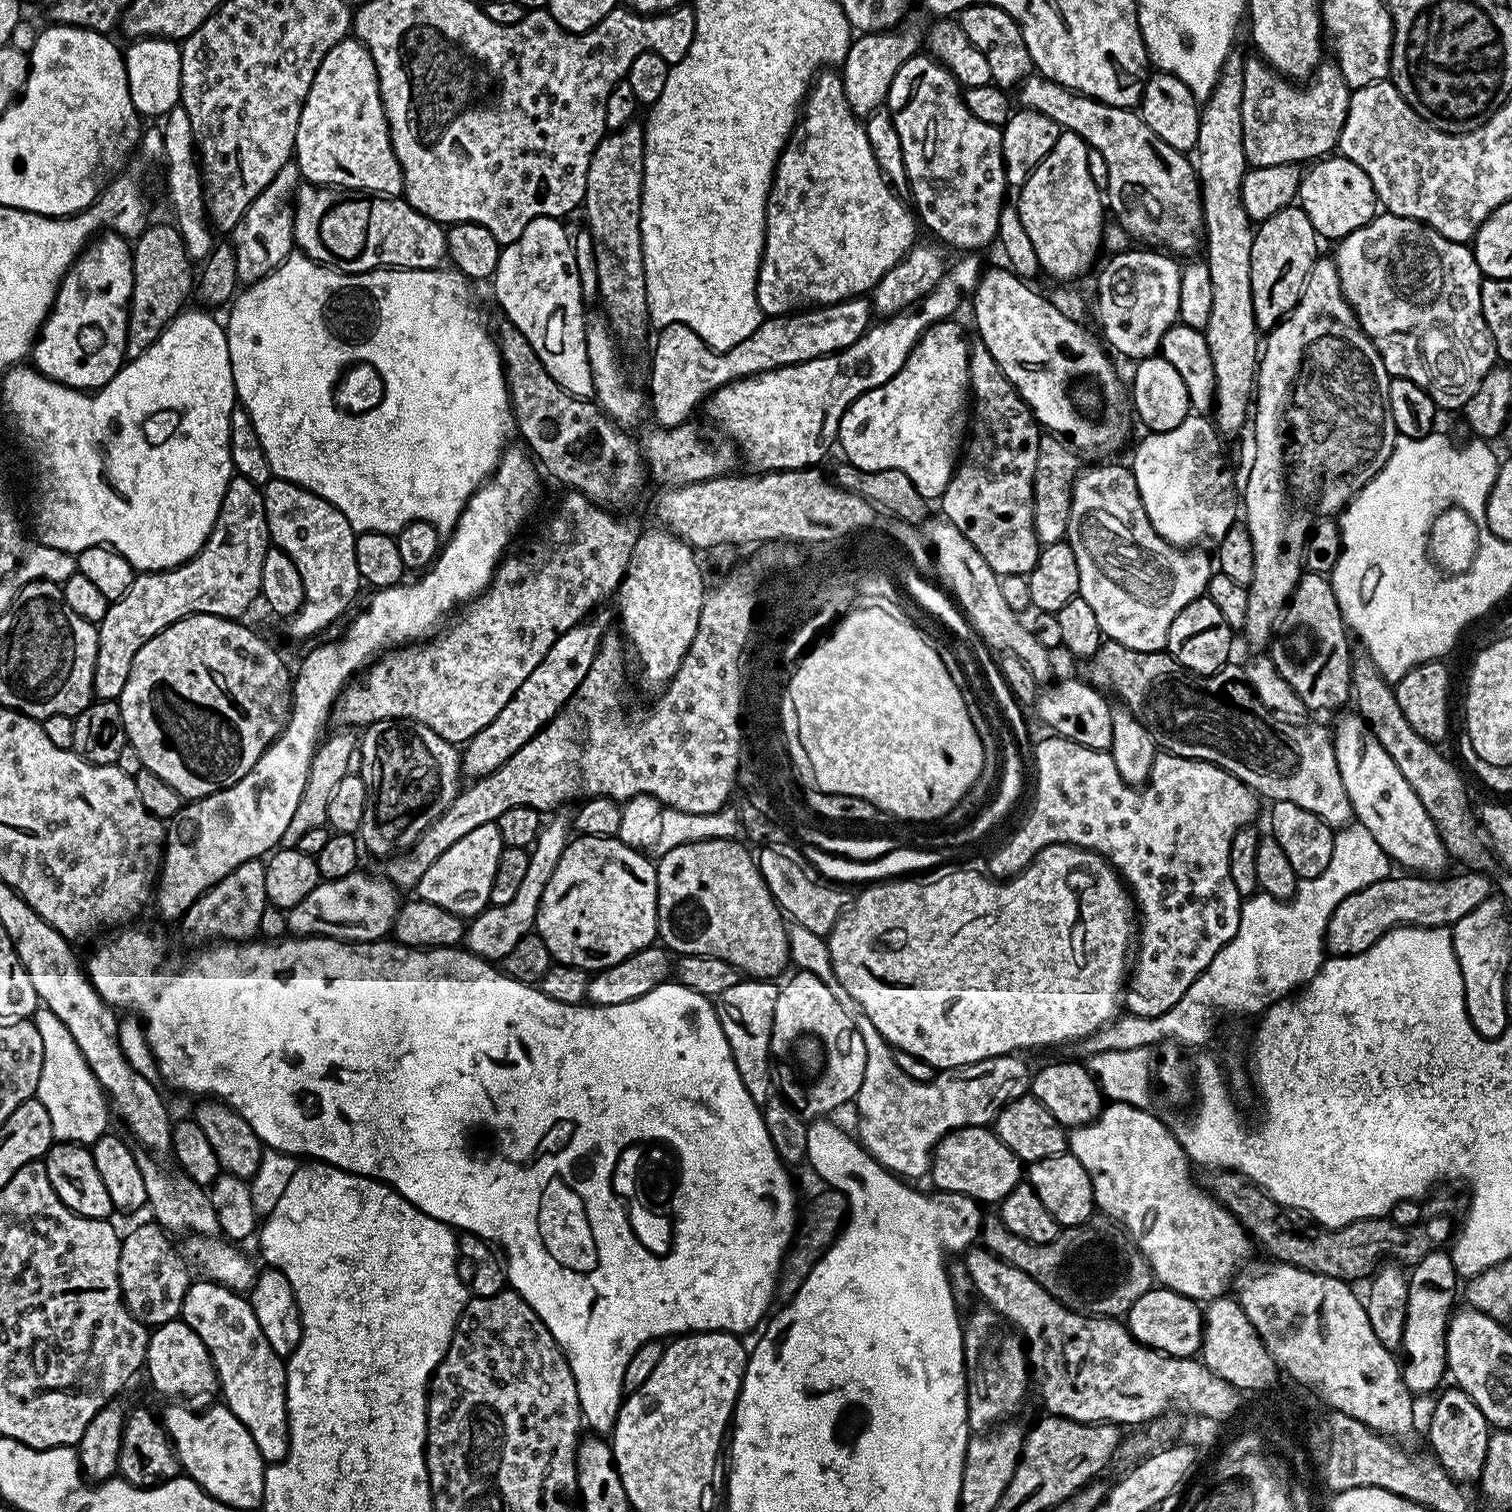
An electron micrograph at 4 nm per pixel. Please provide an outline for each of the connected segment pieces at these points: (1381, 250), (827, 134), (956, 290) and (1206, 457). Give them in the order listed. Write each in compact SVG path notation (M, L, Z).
M1392 212L1377 214L1366 226L1354 230L1348 236L1343 236L1335 245L1335 248L1334 259L1342 290L1362 326L1362 330L1368 335L1370 342L1378 350L1389 377L1414 382L1422 390L1426 390L1426 394L1430 394L1430 398L1436 403L1437 409L1463 409L1464 404L1470 402L1474 390L1478 390L1482 378L1486 378L1486 374L1497 363L1494 342L1490 338L1490 330L1482 318L1482 294L1480 293L1482 273L1476 261L1475 251L1468 244L1459 244L1442 234L1438 234L1427 224L1419 224L1417 220L1395 216Z
M832 70L821 71L808 89L802 115L776 163L776 175L772 178L764 253L756 283L760 311L768 318L787 316L871 293L876 283L913 248L917 239L917 221L909 205L900 200L903 199L893 192L874 158L864 120L850 110L843 75Z
M964 254L960 261L956 265L949 267L944 273L944 277L938 282L938 286L934 286L934 290L930 290L930 294L926 294L920 299L919 304L915 305L914 310L906 312L897 312L896 315L881 319L879 322L873 323L869 327L868 331L861 336L858 342L854 342L849 348L844 348L840 352L835 352L829 356L819 356L813 360L807 360L801 364L791 364L785 368L775 368L769 372L763 372L757 376L748 376L745 380L736 380L732 384L722 386L718 391L712 393L702 405L702 412L705 412L709 416L711 423L715 427L719 428L725 436L731 438L738 445L739 455L749 464L749 469L755 470L757 473L763 474L765 472L786 472L793 468L810 468L819 465L820 459L827 454L838 440L838 426L842 422L842 414L848 412L848 408L856 401L862 394L866 394L870 390L874 390L878 386L882 386L886 382L890 382L890 378L894 378L894 374L898 374L898 370L902 370L902 366L906 362L906 358L910 354L910 350L914 350L914 346L922 338L922 334L930 326L934 326L940 320L950 320L957 315L956 311L960 308L960 303L965 303L966 298L971 297L975 292L978 282L982 275L982 267L980 268L979 255L976 254Z
M1190 414L1174 426L1174 430L1165 432L1148 432L1145 440L1136 448L1130 467L1134 474L1134 482L1138 482L1138 494L1142 498L1142 506L1146 506L1146 518L1150 518L1150 526L1166 542L1177 548L1191 549L1199 540L1219 542L1238 520L1238 480L1232 477L1228 469L1228 460L1224 457L1222 437L1216 430L1215 423L1207 415Z

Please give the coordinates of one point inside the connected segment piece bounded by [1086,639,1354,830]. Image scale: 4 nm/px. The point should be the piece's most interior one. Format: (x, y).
(1217, 718)

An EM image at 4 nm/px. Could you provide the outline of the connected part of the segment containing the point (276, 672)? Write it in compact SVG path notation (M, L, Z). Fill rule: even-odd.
M198 614L174 622L174 626L166 626L166 630L154 634L154 638L150 638L150 642L146 642L146 646L142 646L138 654L134 654L134 666L130 666L126 686L122 686L122 694L118 703L122 710L122 726L128 735L127 744L134 750L138 750L138 758L142 758L142 766L150 770L150 774L158 774L162 782L174 786L174 790L178 790L181 798L188 802L201 800L203 796L209 796L218 790L234 786L234 782L246 778L254 762L258 762L260 755L280 737L284 727L288 725L288 717L292 714L294 680L290 672L288 676L288 668L284 665L283 658L254 629L247 628L246 625L240 623L244 622L239 619L227 620L221 616Z

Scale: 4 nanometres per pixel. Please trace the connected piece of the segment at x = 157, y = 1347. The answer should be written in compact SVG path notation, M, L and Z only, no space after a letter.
M182 1318L157 1324L151 1329L148 1338L147 1372L149 1382L162 1395L169 1396L167 1399L172 1402L184 1401L200 1406L211 1401L211 1396L215 1397L218 1392L210 1350L206 1350L206 1342L202 1342L202 1338L198 1338L198 1334L194 1334L194 1330L190 1330L190 1326Z

